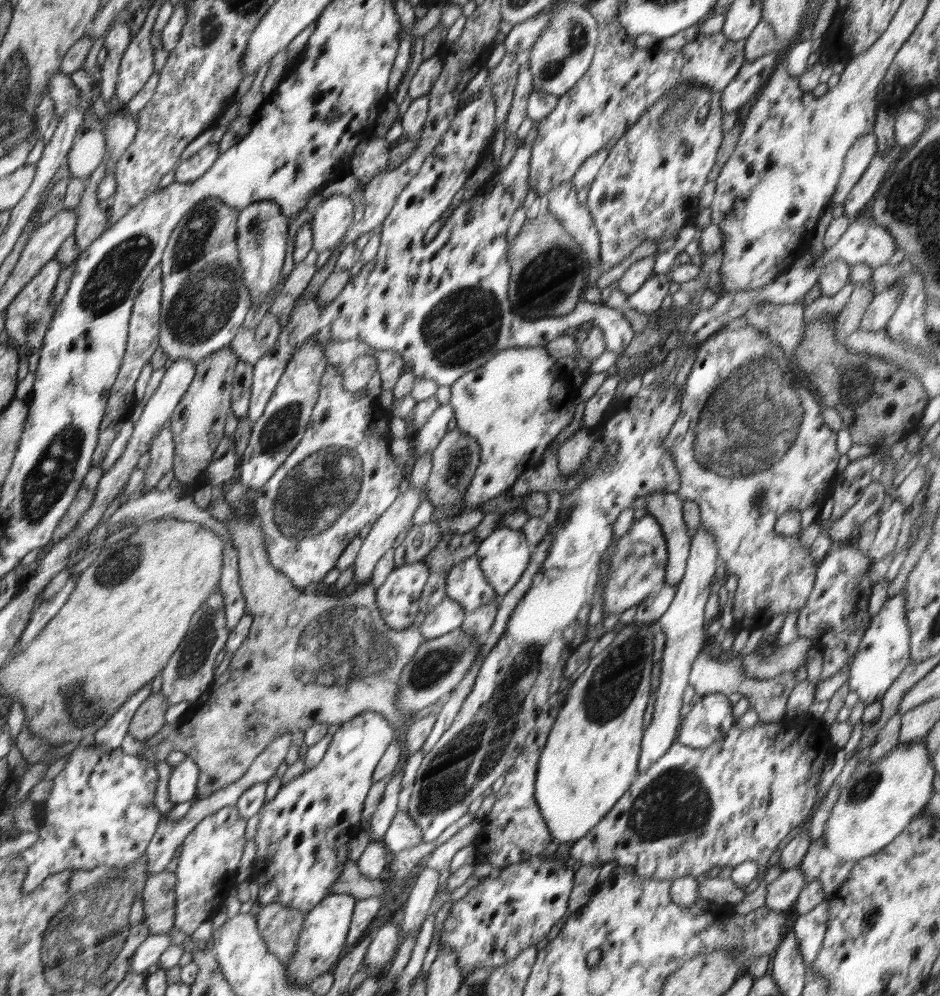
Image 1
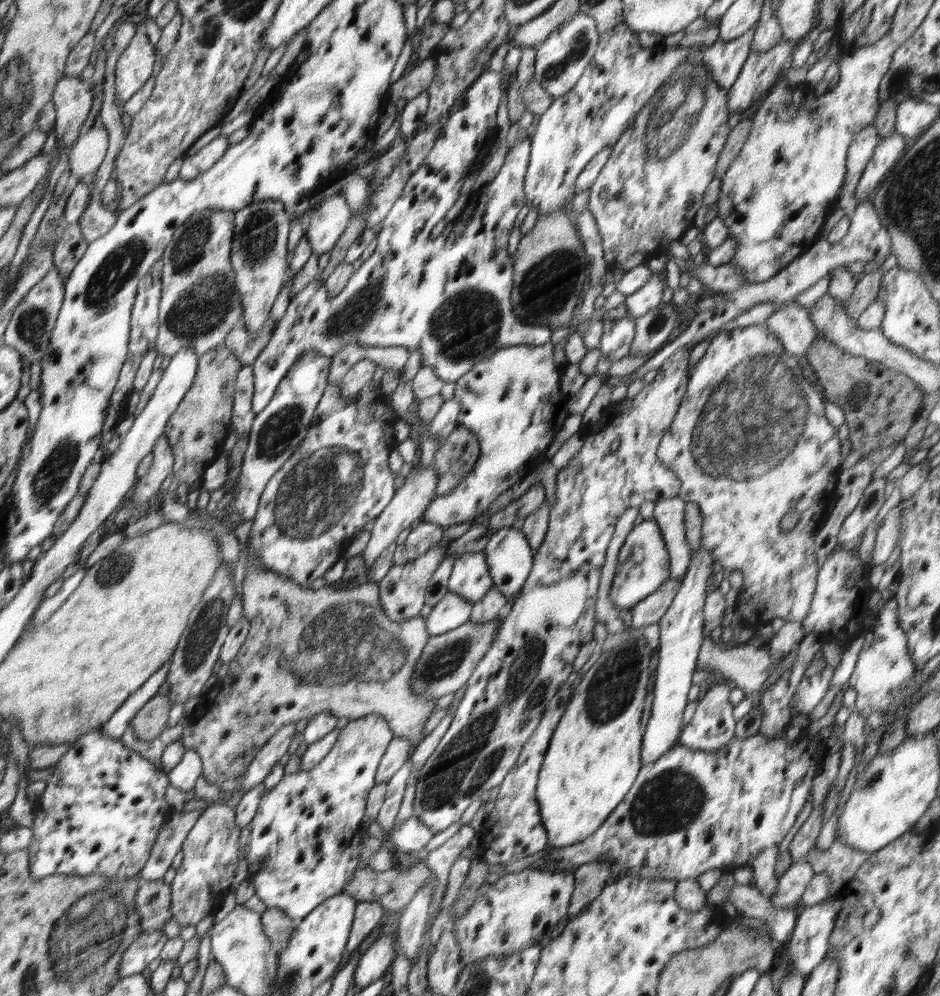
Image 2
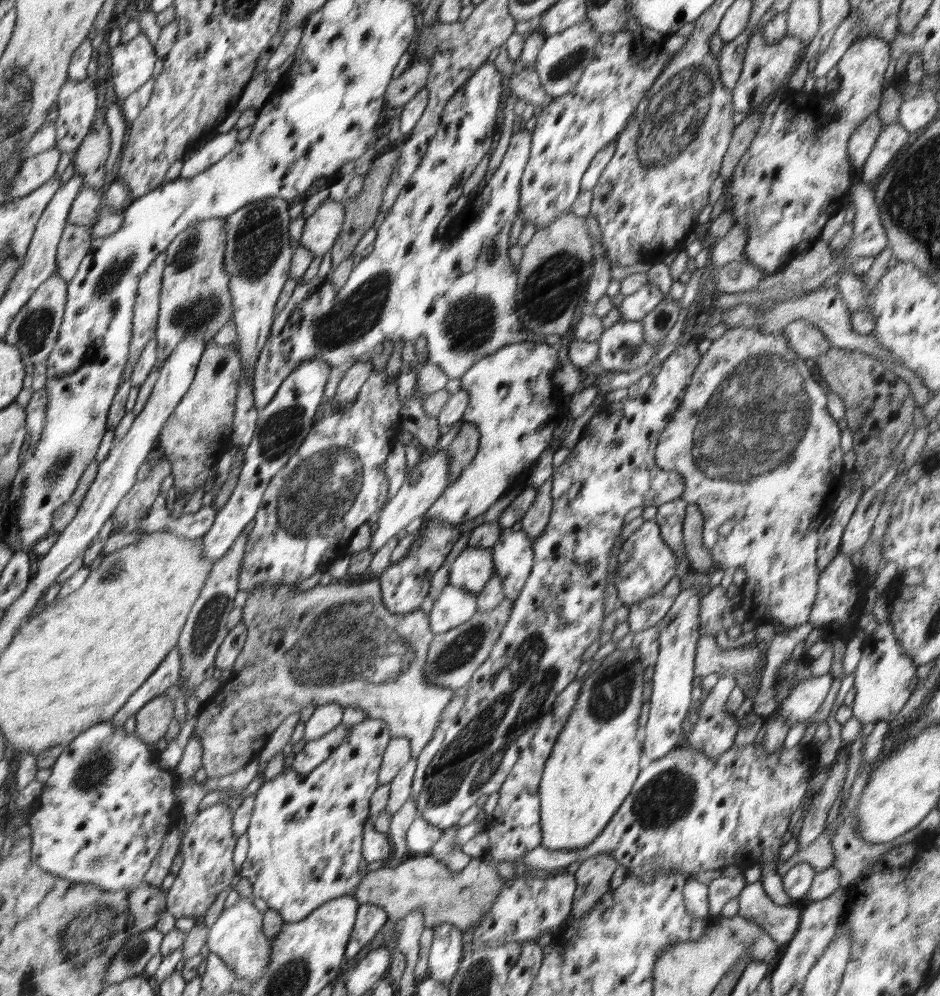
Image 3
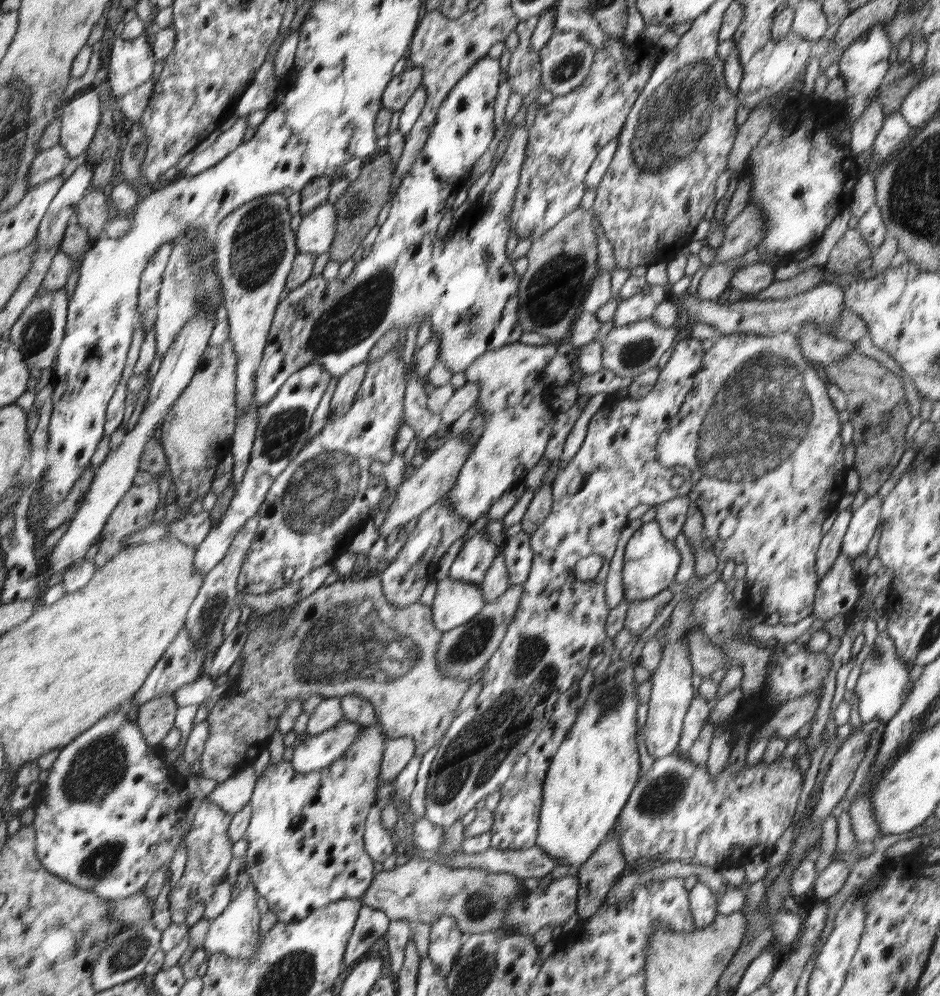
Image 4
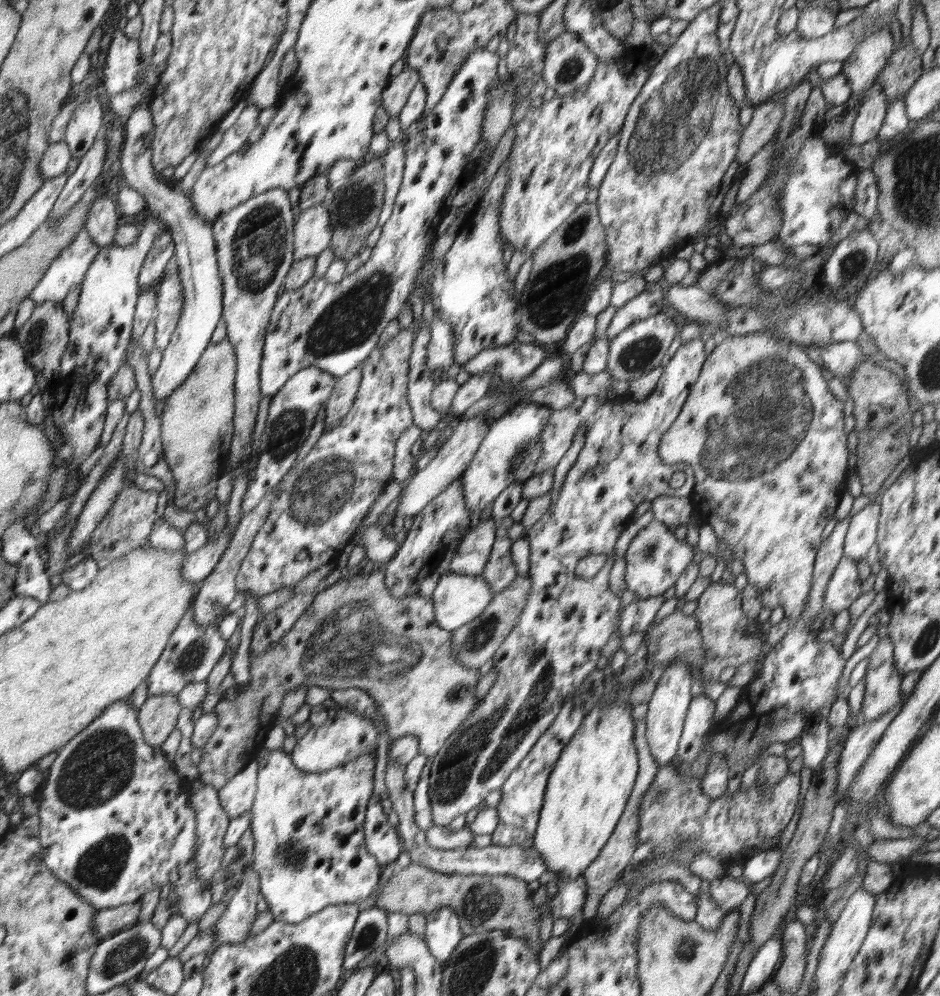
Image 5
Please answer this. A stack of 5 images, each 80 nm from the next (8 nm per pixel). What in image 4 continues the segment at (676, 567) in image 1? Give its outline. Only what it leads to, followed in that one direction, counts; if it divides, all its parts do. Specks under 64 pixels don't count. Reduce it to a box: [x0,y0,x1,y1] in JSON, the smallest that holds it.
[655,496,689,541]

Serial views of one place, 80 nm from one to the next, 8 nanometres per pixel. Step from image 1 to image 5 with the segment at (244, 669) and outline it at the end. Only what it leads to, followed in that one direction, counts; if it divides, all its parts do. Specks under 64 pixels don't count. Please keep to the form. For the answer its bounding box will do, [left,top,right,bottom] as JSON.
[197,566,481,790]

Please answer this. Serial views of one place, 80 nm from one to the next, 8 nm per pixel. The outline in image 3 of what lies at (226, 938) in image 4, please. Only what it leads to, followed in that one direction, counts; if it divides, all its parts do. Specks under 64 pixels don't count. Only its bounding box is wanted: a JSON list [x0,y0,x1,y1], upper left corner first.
[207,898,271,980]

